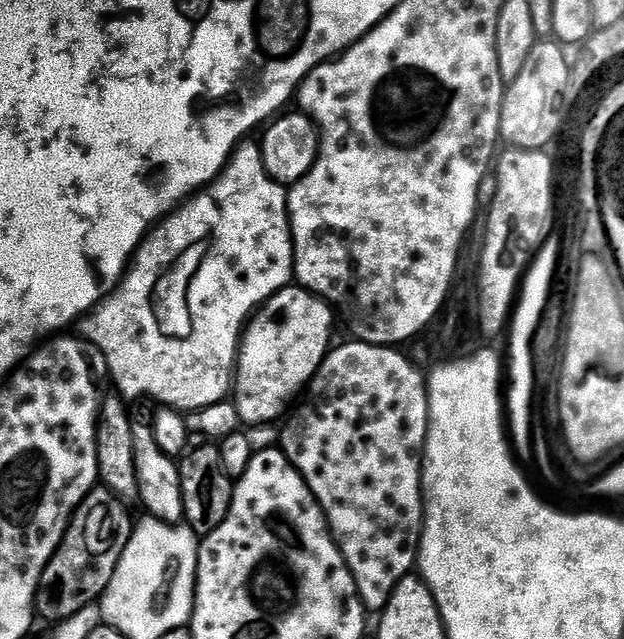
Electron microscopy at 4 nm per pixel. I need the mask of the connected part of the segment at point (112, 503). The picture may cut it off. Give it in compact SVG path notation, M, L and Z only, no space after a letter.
M96 488L88 492L71 521L67 524L67 531L59 549L49 560L43 573L43 580L39 583L37 595L37 610L40 615L54 620L62 620L81 612L81 608L98 603L107 590L109 580L113 580L113 572L125 552L125 544L129 544L133 529L133 517L127 511L128 503L118 498L112 490Z

